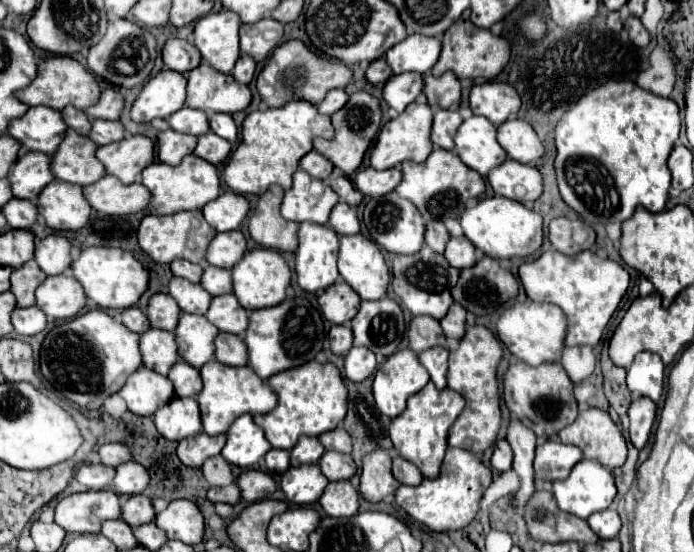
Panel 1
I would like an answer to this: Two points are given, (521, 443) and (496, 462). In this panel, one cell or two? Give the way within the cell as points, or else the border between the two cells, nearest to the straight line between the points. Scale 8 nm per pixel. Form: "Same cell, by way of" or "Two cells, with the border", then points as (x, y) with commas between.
Two cells, with the border (506, 439), (507, 442), (509, 442), (509, 444), (511, 445), (511, 448), (513, 449), (514, 462), (512, 465), (512, 469)

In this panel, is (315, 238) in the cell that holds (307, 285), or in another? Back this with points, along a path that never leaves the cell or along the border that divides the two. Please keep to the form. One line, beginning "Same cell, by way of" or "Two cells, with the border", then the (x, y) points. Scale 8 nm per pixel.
Same cell, by way of (311, 275)

